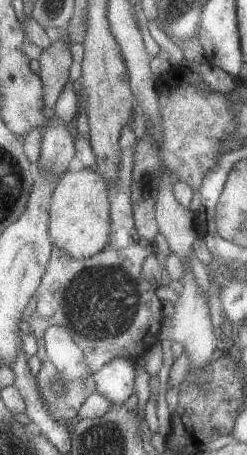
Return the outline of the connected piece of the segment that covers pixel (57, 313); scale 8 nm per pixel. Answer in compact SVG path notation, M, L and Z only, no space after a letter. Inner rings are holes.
M131 121L124 125L121 129L118 147L120 147L120 155L118 155L118 179L114 183L107 183L106 191L108 191L110 229L109 237L106 245L86 259L74 259L70 255L66 255L62 249L53 247L50 252L48 263L46 264L45 272L42 274L40 285L34 291L34 295L30 296L29 305L24 307L20 313L21 321L26 322L32 330L31 334L36 339L38 359L43 363L40 366L40 371L35 377L38 393L40 393L46 411L52 419L56 421L64 421L72 423L75 421L77 411L80 409L84 399L96 390L95 383L88 375L86 379L80 381L72 381L69 384L56 373L56 369L47 364L48 357L42 346L42 337L45 329L52 325L60 325L66 327L69 335L78 349L84 355L86 367L91 374L96 373L105 363L116 358L126 358L130 361L135 361L144 355L159 339L159 331L163 322L163 313L161 312L160 300L154 294L155 287L151 283L144 281L142 277L142 263L148 255L154 253L154 244L151 241L146 241L138 235L134 227L132 208L130 201L130 185L131 185L131 169L133 166L134 143L136 136L132 131ZM52 381L65 385L66 390L62 395L56 396L52 391Z

